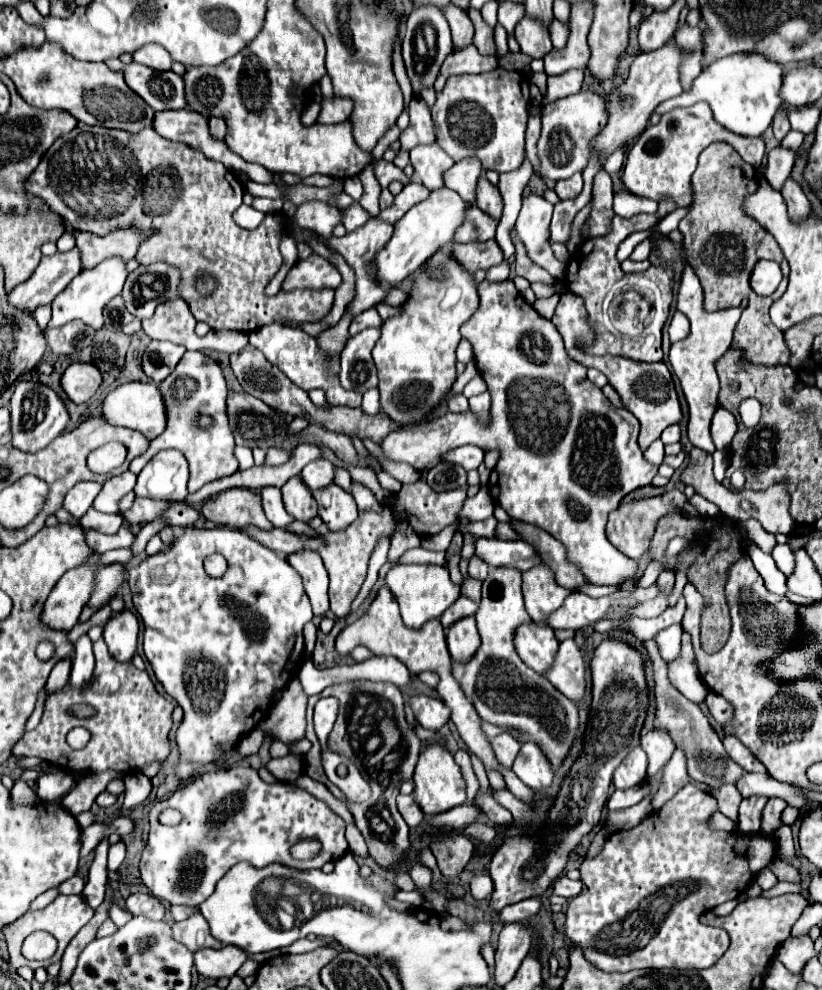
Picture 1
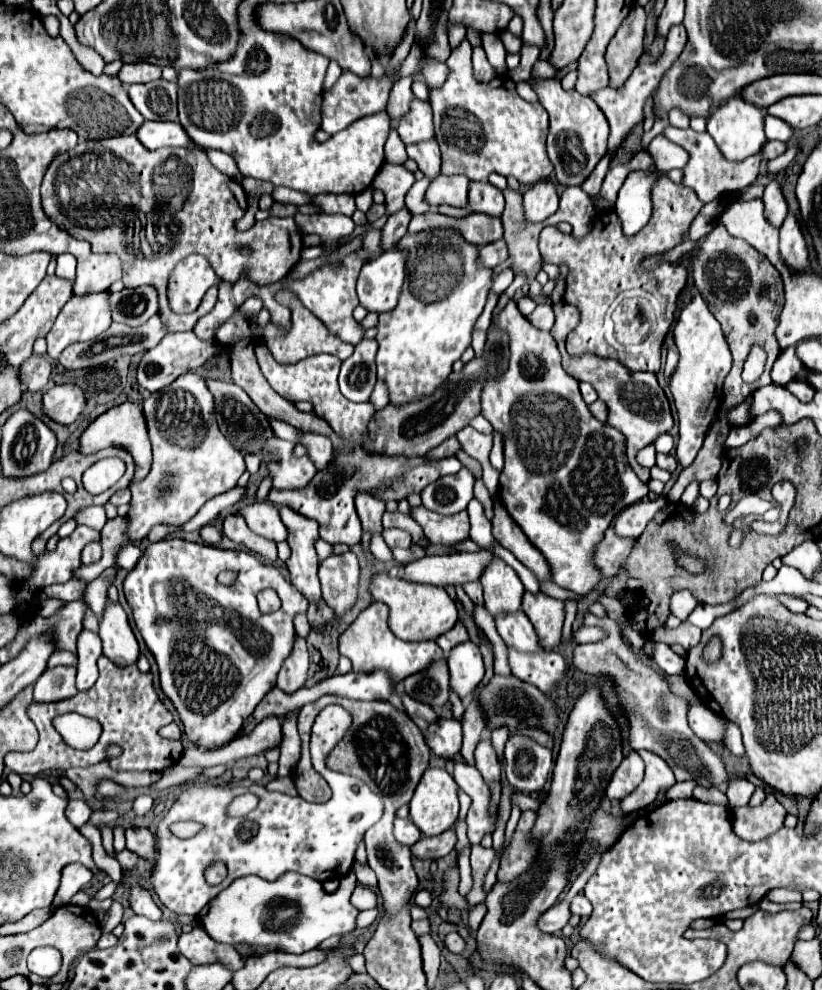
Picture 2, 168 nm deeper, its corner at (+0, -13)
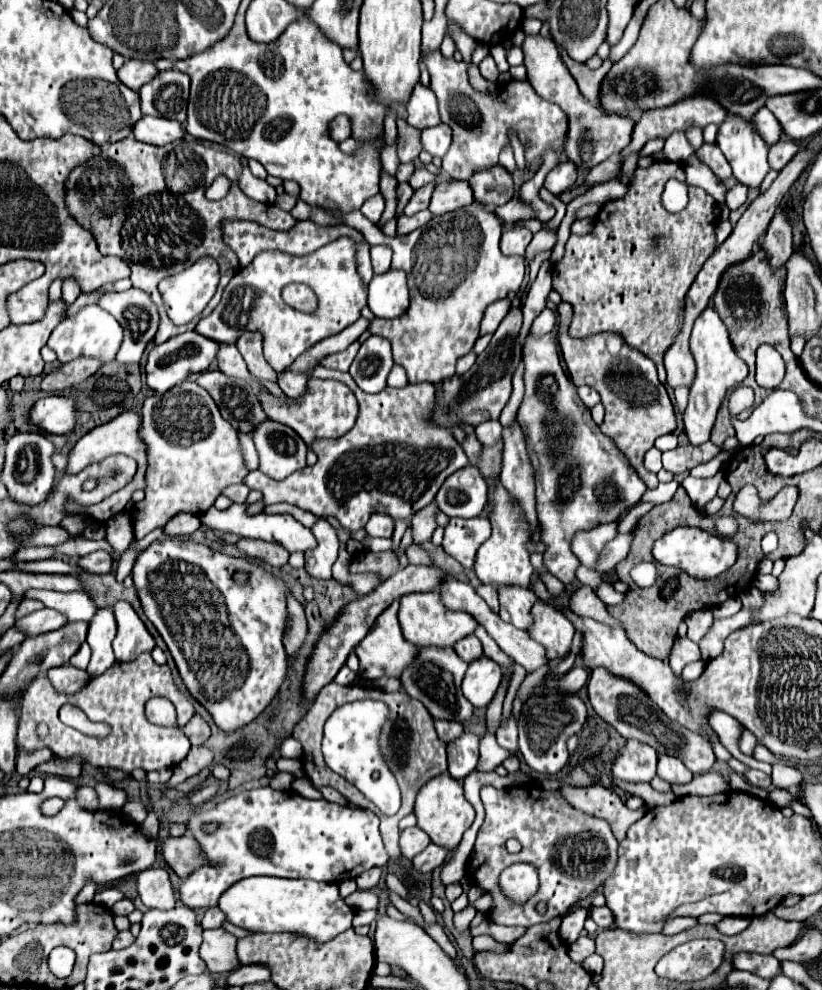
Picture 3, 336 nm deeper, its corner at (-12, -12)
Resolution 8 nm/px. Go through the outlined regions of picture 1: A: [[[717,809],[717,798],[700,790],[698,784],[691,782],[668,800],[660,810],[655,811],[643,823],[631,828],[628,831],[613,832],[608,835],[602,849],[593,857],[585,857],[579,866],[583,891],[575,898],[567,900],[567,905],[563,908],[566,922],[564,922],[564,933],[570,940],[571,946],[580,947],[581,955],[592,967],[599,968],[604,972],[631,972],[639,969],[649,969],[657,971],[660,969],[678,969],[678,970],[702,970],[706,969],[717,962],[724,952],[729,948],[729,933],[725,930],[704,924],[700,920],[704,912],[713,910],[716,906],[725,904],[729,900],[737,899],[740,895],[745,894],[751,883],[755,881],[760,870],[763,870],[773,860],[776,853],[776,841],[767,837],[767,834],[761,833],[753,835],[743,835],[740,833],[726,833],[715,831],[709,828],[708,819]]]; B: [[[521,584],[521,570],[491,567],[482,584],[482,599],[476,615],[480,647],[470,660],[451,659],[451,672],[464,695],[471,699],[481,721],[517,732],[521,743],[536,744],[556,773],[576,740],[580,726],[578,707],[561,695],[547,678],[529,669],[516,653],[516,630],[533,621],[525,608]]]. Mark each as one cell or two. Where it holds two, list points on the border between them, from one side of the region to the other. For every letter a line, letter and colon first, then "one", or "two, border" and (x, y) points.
A: one
B: one

